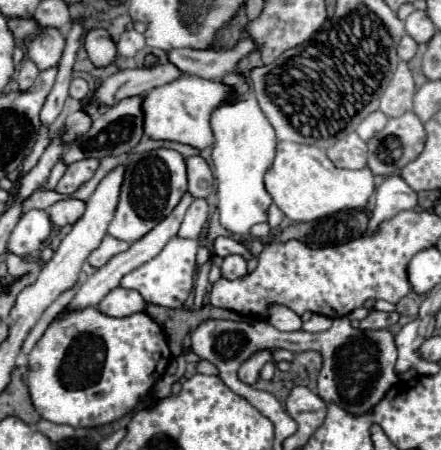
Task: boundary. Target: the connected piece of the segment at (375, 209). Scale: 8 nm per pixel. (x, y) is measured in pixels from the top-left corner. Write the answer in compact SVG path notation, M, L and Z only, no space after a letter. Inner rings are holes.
M398 175L386 177L382 181L382 185L376 187L366 235L374 235L382 221L392 219L400 211L414 209L416 205L418 205L416 191L412 191L402 177L398 177Z

